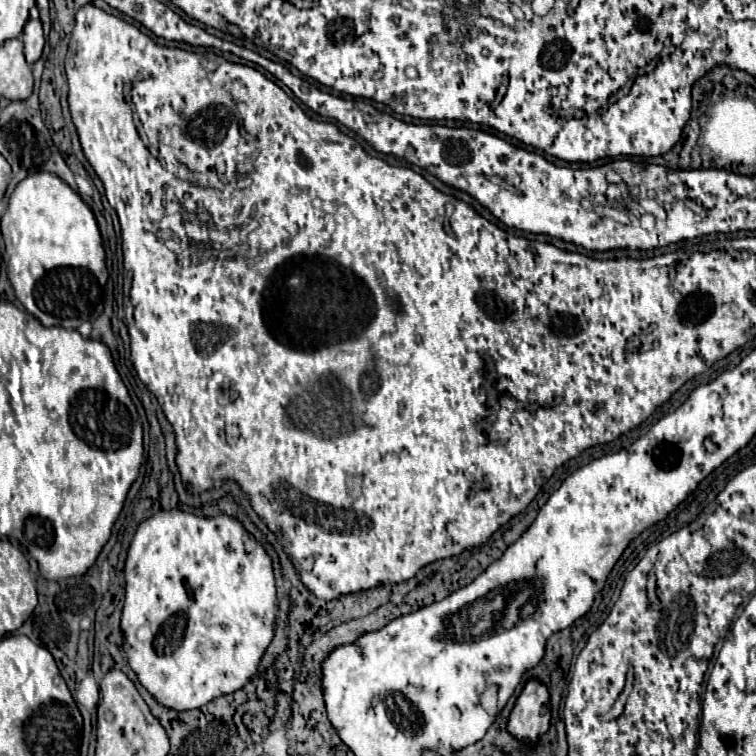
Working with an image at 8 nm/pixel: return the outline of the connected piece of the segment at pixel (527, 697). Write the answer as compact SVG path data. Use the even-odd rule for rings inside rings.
M529 678L511 710L509 732L527 744L535 744L537 738L549 730L549 720L549 690L541 680Z

